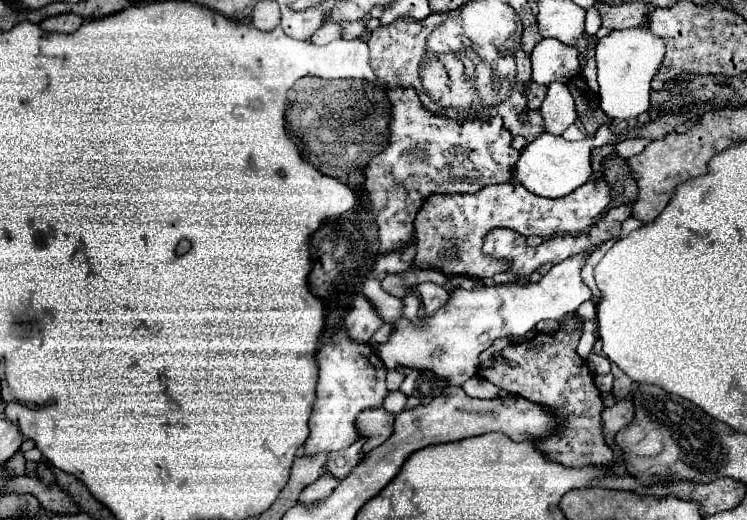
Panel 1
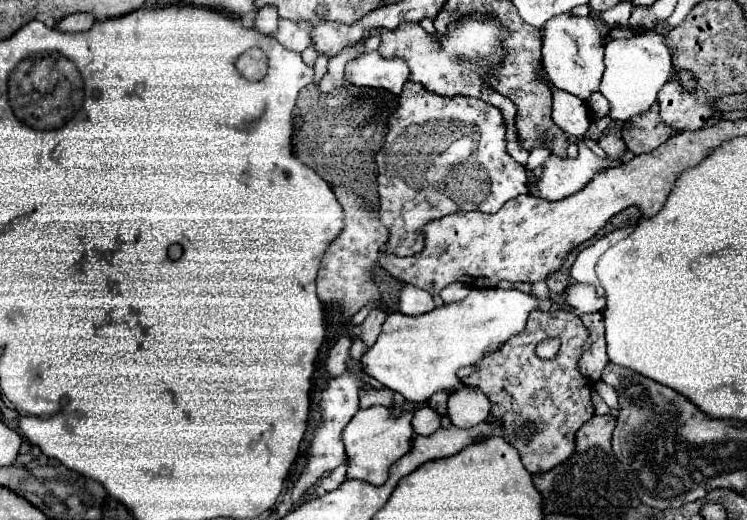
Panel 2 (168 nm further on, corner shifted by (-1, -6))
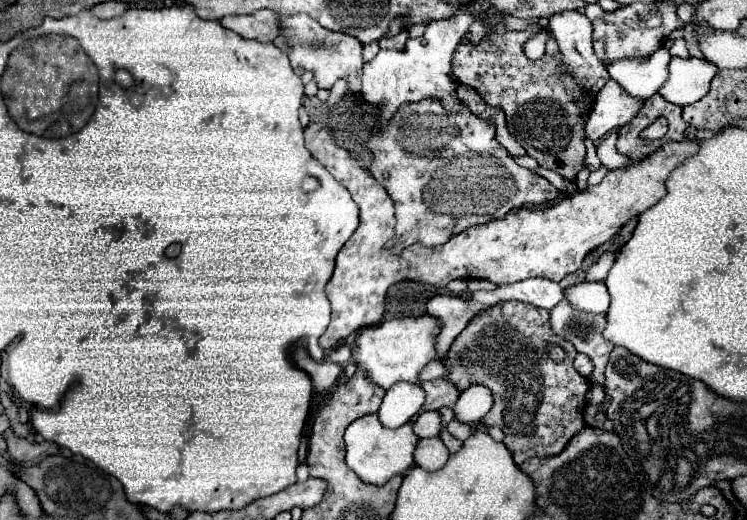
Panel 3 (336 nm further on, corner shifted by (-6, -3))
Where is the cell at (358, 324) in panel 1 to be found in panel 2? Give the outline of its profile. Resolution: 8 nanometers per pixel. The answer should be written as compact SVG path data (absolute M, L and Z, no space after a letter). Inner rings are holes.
M344 334L336 340L334 348L330 350L330 356L326 360L326 368L332 374L342 374L342 370L346 370L346 364L350 360L350 348L352 348L354 338L350 334Z

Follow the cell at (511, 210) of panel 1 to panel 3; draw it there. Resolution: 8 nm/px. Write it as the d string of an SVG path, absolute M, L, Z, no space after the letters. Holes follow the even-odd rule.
M309 123L305 127L305 145L311 155L349 189L361 211L361 223L339 251L333 277L325 287L333 311L331 323L319 339L319 345L325 351L331 351L331 347L339 345L339 341L347 339L357 329L381 323L387 289L405 279L423 281L435 287L445 287L453 279L487 279L495 285L507 285L529 277L561 281L565 275L575 273L591 251L613 239L631 217L653 207L653 203L665 195L665 179L669 171L699 149L697 139L665 143L649 157L609 171L599 185L587 187L587 191L575 191L545 209L513 209L505 219L481 227L469 227L443 245L423 248L416 243L405 248L401 255L395 255L385 249L395 227L393 201L387 191L331 137L327 125Z

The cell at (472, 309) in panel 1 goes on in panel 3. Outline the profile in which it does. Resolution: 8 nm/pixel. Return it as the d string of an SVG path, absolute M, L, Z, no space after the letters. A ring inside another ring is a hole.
M431 315L423 317L403 317L403 319L391 319L383 321L375 327L363 329L355 337L355 345L351 345L351 357L357 369L365 373L365 377L381 387L381 389L391 389L399 381L409 381L409 383L419 383L417 373L421 367L429 361L439 359L435 353L435 337L439 331L439 321Z

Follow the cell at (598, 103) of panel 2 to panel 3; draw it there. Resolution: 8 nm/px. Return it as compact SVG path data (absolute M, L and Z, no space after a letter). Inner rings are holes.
M609 79L599 91L595 107L587 119L587 139L597 145L607 133L629 123L639 113L643 103L643 99L631 97L619 83Z

